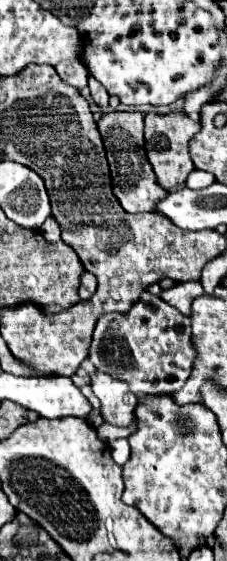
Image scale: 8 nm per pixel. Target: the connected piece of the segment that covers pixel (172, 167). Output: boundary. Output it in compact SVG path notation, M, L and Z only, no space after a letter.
M173 111L173 113L147 113L145 115L145 151L147 151L147 159L153 165L153 171L157 175L157 183L167 189L173 191L177 189L177 185L183 185L187 175L195 169L193 161L189 157L189 149L187 143L189 139L201 129L201 125L193 119L189 119L185 113Z

